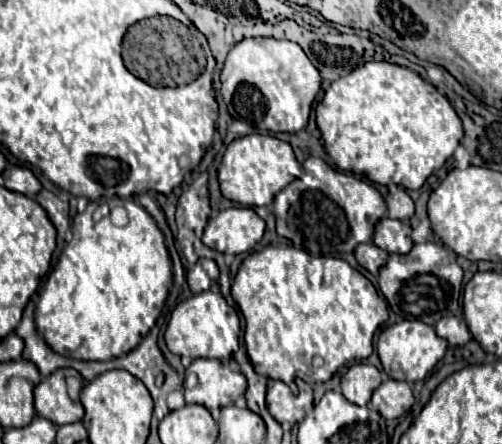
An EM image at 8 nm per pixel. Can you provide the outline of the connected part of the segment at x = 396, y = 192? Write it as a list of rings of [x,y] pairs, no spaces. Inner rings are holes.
[[[389,184],[389,194],[387,194],[385,202],[387,202],[387,216],[389,218],[409,220],[415,214],[413,200],[409,198],[409,194],[401,186]]]

